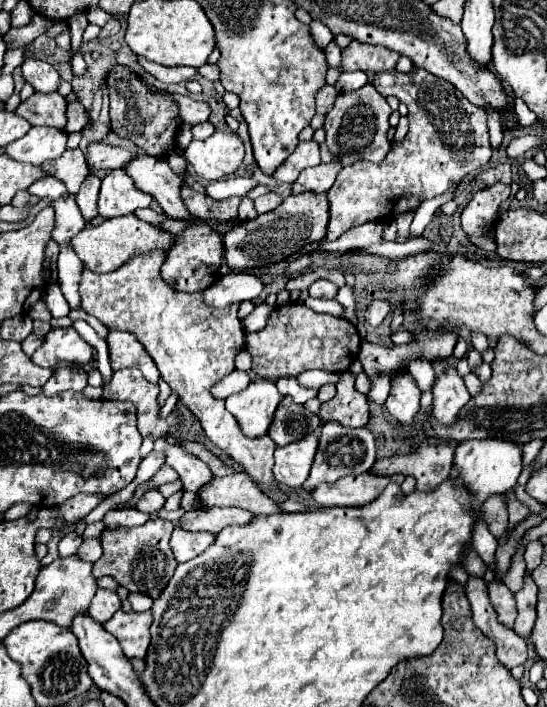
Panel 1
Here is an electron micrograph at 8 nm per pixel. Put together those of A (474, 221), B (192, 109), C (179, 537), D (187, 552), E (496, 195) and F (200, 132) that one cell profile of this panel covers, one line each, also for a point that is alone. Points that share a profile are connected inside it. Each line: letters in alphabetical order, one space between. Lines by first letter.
A E
B
C D
F

